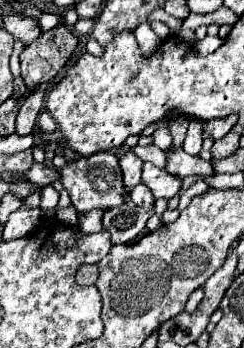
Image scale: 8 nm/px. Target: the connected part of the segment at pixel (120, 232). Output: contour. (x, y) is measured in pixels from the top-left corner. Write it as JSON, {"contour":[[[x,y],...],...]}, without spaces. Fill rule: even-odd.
{"contour":[[[126,200],[126,204],[104,212],[104,228],[110,232],[112,244],[126,244],[146,228],[146,222],[152,214],[154,206],[146,210],[134,206],[132,200]]]}

